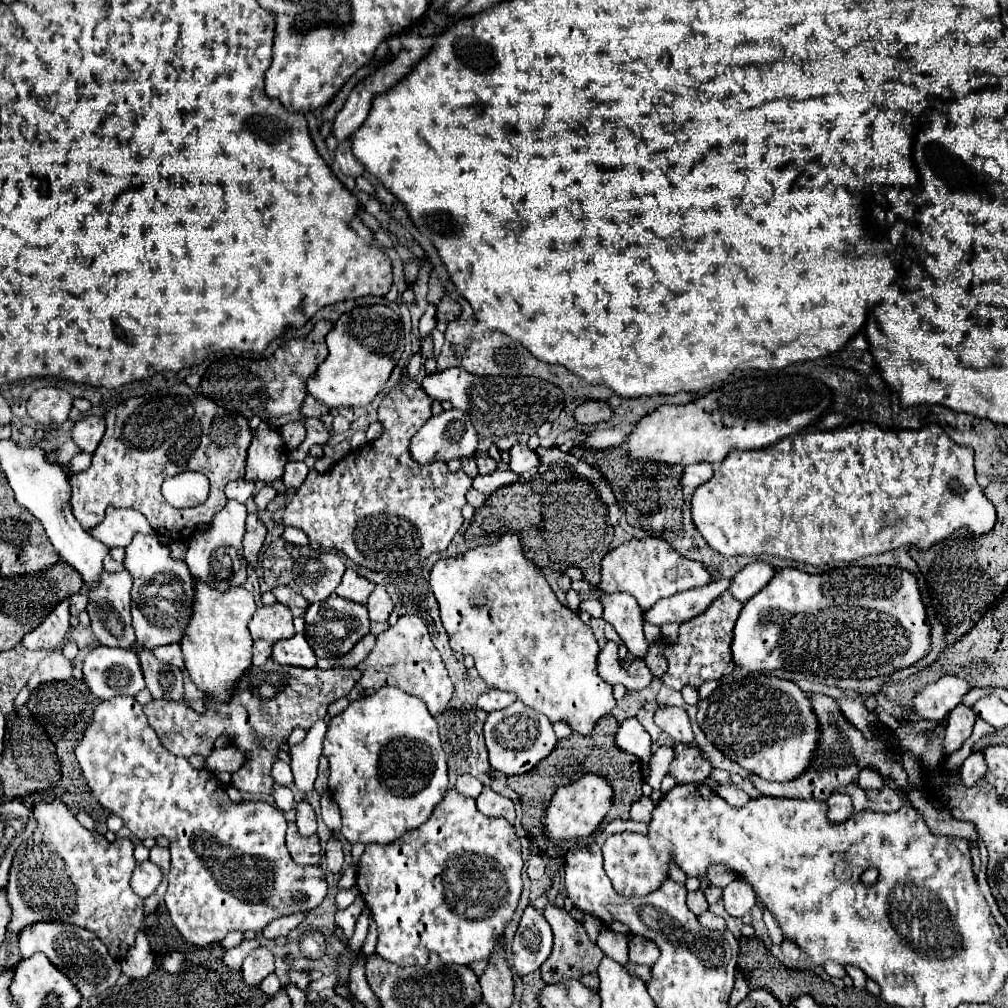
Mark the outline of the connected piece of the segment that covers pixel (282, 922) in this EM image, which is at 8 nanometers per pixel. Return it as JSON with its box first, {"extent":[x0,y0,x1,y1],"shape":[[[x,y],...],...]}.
{"extent":[263,914,303,940],"shape":[[[295,914],[295,916],[283,916],[283,918],[277,918],[275,922],[271,922],[265,930],[263,930],[263,936],[269,938],[269,940],[275,940],[277,936],[287,936],[289,930],[293,930],[299,922],[301,922],[303,914]]]}

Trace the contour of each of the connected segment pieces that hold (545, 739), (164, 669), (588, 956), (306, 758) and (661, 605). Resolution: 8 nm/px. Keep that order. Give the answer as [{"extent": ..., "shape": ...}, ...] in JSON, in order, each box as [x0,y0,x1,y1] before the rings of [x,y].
[{"extent":[483,700,557,776],"shape":[[[515,700],[511,706],[507,706],[503,710],[489,712],[483,732],[485,732],[485,744],[489,750],[491,766],[507,776],[529,772],[543,758],[547,758],[557,744],[557,736],[551,728],[549,718],[545,714],[533,710],[531,706],[525,706],[519,700]]]},{"extent":[137,650,183,702],"shape":[[[149,650],[137,652],[147,690],[155,700],[183,702],[183,672],[175,666],[161,664]]]},{"extent":[541,904,605,990],"shape":[[[547,904],[543,916],[545,916],[547,922],[551,924],[553,936],[555,936],[553,952],[551,952],[551,956],[547,958],[547,962],[541,966],[541,976],[543,976],[543,980],[545,980],[547,984],[557,984],[557,982],[567,980],[567,978],[577,978],[577,980],[583,982],[587,988],[597,990],[597,986],[599,986],[597,968],[599,968],[599,962],[601,962],[603,956],[605,956],[603,950],[599,950],[599,946],[595,946],[593,942],[589,942],[583,924],[581,924],[581,922],[575,922],[575,920],[569,916],[569,912]]]},{"extent":[289,720,327,792],"shape":[[[323,720],[315,722],[307,738],[295,746],[289,748],[291,754],[291,768],[295,774],[295,786],[305,792],[315,792],[315,780],[317,780],[317,764],[321,756],[321,744],[323,736],[327,732],[327,724]]]},{"extent":[645,580,729,626],"shape":[[[713,580],[699,590],[689,590],[671,598],[663,598],[645,614],[645,620],[657,626],[663,626],[667,622],[689,622],[695,616],[703,614],[707,606],[729,588],[729,584],[729,580]]]}]

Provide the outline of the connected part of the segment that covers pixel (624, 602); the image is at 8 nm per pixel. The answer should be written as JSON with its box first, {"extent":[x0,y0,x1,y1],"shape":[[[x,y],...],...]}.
{"extent":[571,580,647,658],"shape":[[[577,580],[571,586],[575,592],[597,594],[603,604],[603,620],[609,622],[629,652],[639,658],[647,650],[647,640],[643,636],[643,612],[639,610],[635,598],[629,594],[605,594],[601,588],[589,584],[587,580]]]}

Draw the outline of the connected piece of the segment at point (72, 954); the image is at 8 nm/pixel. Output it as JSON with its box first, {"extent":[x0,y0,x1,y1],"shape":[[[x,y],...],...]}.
{"extent":[19,922,121,998],"shape":[[[37,922],[35,926],[27,926],[27,930],[19,932],[19,950],[23,958],[33,956],[35,952],[43,952],[51,964],[55,964],[77,986],[83,998],[101,996],[103,992],[111,990],[121,976],[119,962],[107,952],[105,944],[85,928]]]}

